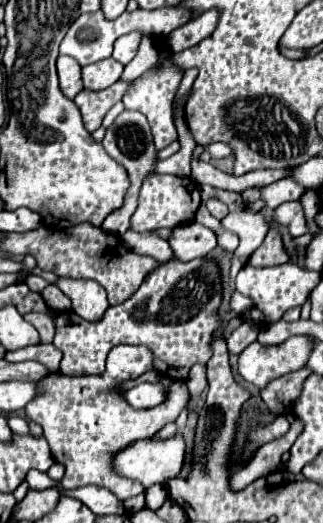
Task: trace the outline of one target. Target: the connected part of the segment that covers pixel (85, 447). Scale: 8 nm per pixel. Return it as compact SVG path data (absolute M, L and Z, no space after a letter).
M115 346L107 354L107 370L101 376L65 376L51 372L37 382L37 396L25 406L25 414L43 428L53 458L65 464L65 478L61 480L65 490L95 484L111 490L121 502L145 490L141 484L117 476L113 468L109 468L111 456L137 440L151 438L165 424L175 422L189 404L189 390L184 381L173 381L165 402L149 410L133 410L121 400L119 394L109 394L107 390L111 390L121 380L137 378L151 370L151 360L153 354L145 346Z

